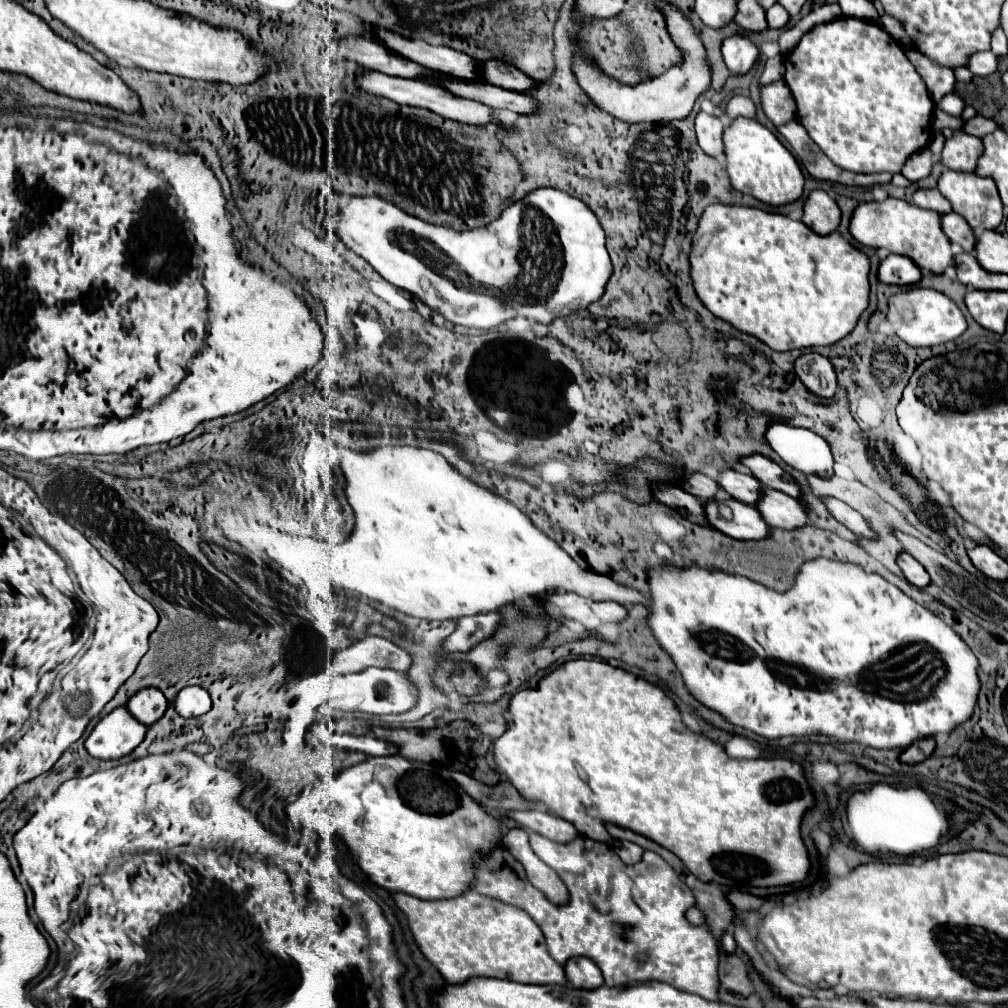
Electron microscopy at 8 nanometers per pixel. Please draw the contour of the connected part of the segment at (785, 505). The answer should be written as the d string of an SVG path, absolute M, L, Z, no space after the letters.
M762 488L760 500L756 502L756 510L766 520L766 524L776 528L792 530L796 526L808 524L804 506L796 498L772 488Z

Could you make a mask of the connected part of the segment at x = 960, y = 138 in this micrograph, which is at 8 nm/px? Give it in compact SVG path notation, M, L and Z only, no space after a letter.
M956 130L952 138L946 140L942 150L942 162L950 170L970 172L976 168L978 158L984 154L984 144L978 136L970 136L962 130Z

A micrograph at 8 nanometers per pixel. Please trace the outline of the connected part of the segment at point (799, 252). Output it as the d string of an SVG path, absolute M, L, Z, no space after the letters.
M712 204L712 206L708 206L704 210L704 214L698 222L698 230L694 234L690 264L692 264L694 288L696 288L698 298L704 302L704 306L714 316L730 322L734 328L738 328L742 332L748 332L748 334L756 336L758 340L764 340L772 350L778 350L778 352L786 352L786 350L794 350L794 348L808 348L808 346L830 346L830 344L842 340L844 336L848 336L856 328L856 322L858 322L860 314L868 308L868 300L870 300L870 282L868 282L870 258L864 252L854 248L840 232L820 236L814 230L810 230L806 224L802 224L800 220L792 220L784 214L764 212L760 208L732 206L732 204Z

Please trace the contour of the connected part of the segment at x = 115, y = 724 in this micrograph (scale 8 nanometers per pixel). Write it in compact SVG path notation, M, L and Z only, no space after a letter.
M120 706L94 726L84 746L94 758L116 760L130 754L144 740L144 736L146 726L132 718L126 706Z

